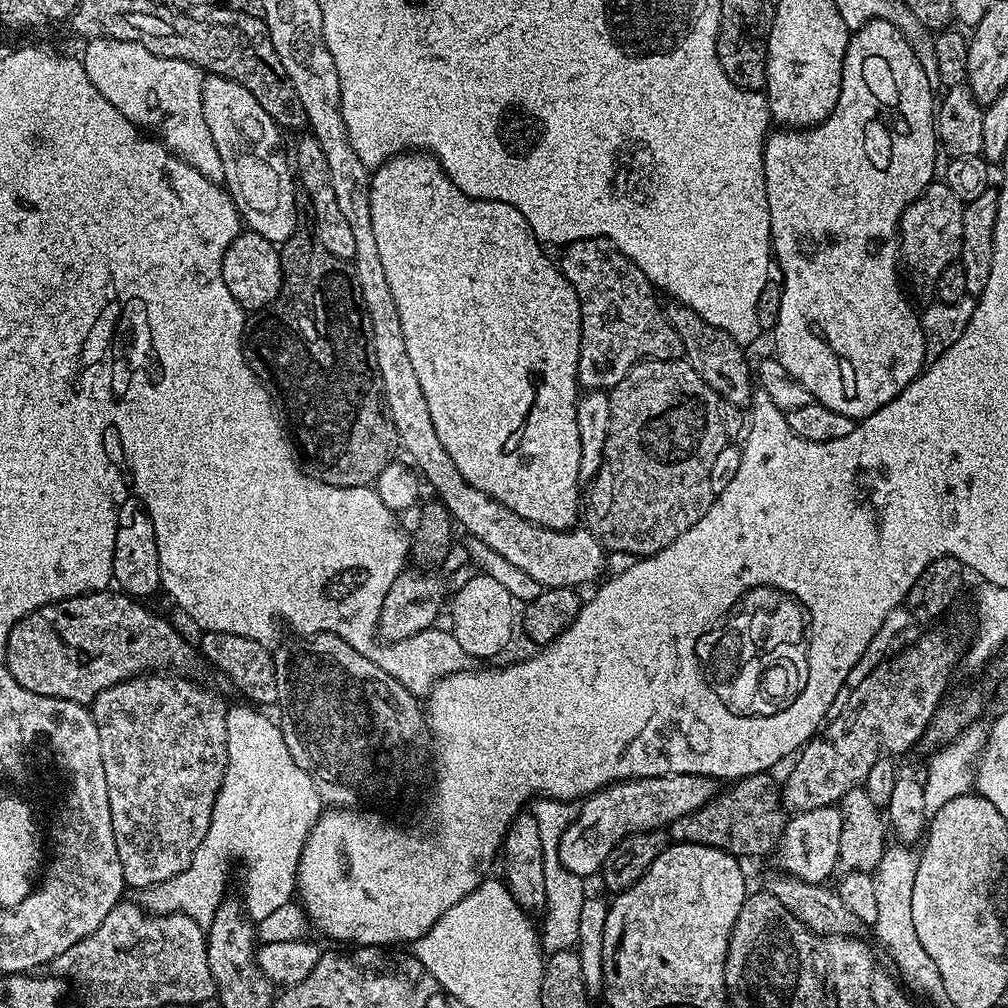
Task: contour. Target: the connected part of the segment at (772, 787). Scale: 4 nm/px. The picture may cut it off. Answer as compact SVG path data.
M768 774L746 776L735 781L719 793L717 799L694 810L694 814L682 814L670 826L670 836L677 844L701 844L714 846L734 857L764 856L777 851L784 834L786 812L782 807L782 792Z

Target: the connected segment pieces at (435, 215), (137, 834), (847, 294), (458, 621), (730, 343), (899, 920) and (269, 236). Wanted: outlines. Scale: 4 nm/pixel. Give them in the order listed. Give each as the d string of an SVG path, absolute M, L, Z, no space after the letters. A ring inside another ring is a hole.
M419 150L391 156L386 163L371 173L370 179L370 223L374 225L374 239L378 245L378 255L382 258L382 271L386 274L390 294L394 294L394 306L398 306L398 319L402 321L402 338L406 338L406 354L410 354L414 375L422 386L426 406L430 406L430 422L434 422L434 431L438 434L442 446L446 446L450 462L458 466L458 474L462 474L462 478L466 478L466 482L470 482L474 490L482 490L482 494L494 498L499 504L506 506L506 510L514 510L518 518L526 518L526 522L555 532L566 532L577 527L582 516L582 446L578 442L576 417L582 318L580 299L574 286L566 282L553 257L551 260L544 253L547 251L530 230L526 218L522 218L522 214L514 210L514 206L506 202L470 198L462 190L458 190L458 186L454 186L450 177L445 176L440 161L435 156Z
M145 674L110 686L110 690L102 690L98 698L94 698L90 711L98 726L98 746L102 746L102 770L106 770L106 794L110 798L110 818L114 826L114 842L118 846L118 858L122 862L124 883L129 889L139 890L155 884L166 882L194 862L194 854L198 854L198 846L202 846L202 838L206 838L206 830L210 830L210 818L214 810L214 802L220 793L224 781L224 771L228 765L228 739L226 738L226 718L229 705L224 704L220 696L215 696L208 688L187 680L184 674Z
M872 20L866 26L851 33L844 69L842 70L842 90L834 110L823 122L814 128L803 130L776 130L764 141L764 176L766 198L770 206L770 234L775 263L780 264L782 277L782 302L778 310L778 322L774 329L776 335L775 359L812 395L813 401L838 414L846 414L857 422L865 416L882 410L886 402L898 398L906 386L916 379L926 367L924 342L926 328L916 317L914 309L908 305L904 292L900 289L901 277L898 275L900 258L900 215L933 183L936 172L936 117L934 115L934 85L926 78L926 70L918 62L910 42L888 20Z
M475 574L456 592L456 597L451 597L450 608L452 604L452 625L450 631L455 636L458 646L462 646L462 650L469 658L476 656L496 656L508 643L512 640L512 623L517 623L518 616L512 613L514 601L512 595L506 590L506 586L502 586L502 582L498 582L494 578L483 574Z
M669 303L666 308L666 315L670 326L682 338L684 347L683 359L696 371L698 378L706 382L720 397L725 405L744 404L747 405L752 399L754 391L754 368L744 357L745 349L726 330L718 326L710 326L694 310L690 310L685 304Z
M885 847L884 857L881 858L872 877L878 901L878 922L874 926L874 932L880 939L881 946L892 955L892 960L900 971L899 979L913 993L916 991L918 995L925 996L930 1003L944 1006L948 1004L948 999L942 986L942 974L938 974L938 966L934 966L930 954L922 950L922 942L918 942L918 933L914 930L914 917L910 911L918 856L915 851L912 852L907 847L895 847Z
M209 75L207 79L205 84L199 85L202 94L202 114L206 118L206 126L210 126L210 138L214 138L214 146L218 146L218 154L222 158L223 187L236 203L241 221L251 231L262 234L262 238L277 246L284 244L298 231L296 224L298 184L294 179L293 165L289 157L288 160L284 157L284 148L280 145L281 129L276 121L270 118L270 114L266 114L266 110L258 106L258 98L254 98L254 94L246 90L246 86L221 76Z

